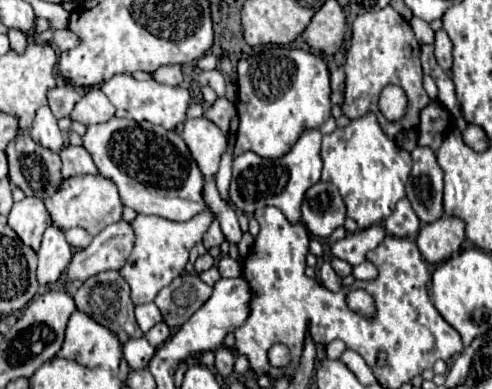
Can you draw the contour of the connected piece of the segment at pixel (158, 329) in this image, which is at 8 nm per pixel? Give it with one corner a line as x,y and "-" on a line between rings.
158,322
158,324
152,326
152,330
146,332
144,336
146,336
146,340
148,340
154,348
158,348
160,344
164,344
164,342
170,338
170,330
168,330
166,322

